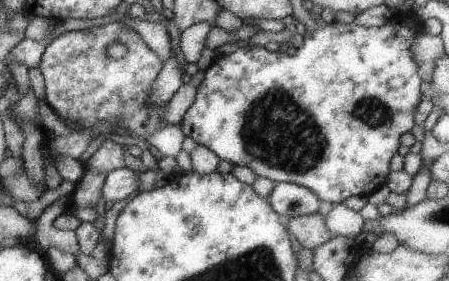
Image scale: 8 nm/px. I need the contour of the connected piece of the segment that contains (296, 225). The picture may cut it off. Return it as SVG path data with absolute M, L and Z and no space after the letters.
M319 213L289 218L286 223L288 230L294 233L303 248L316 250L334 238L325 217Z

